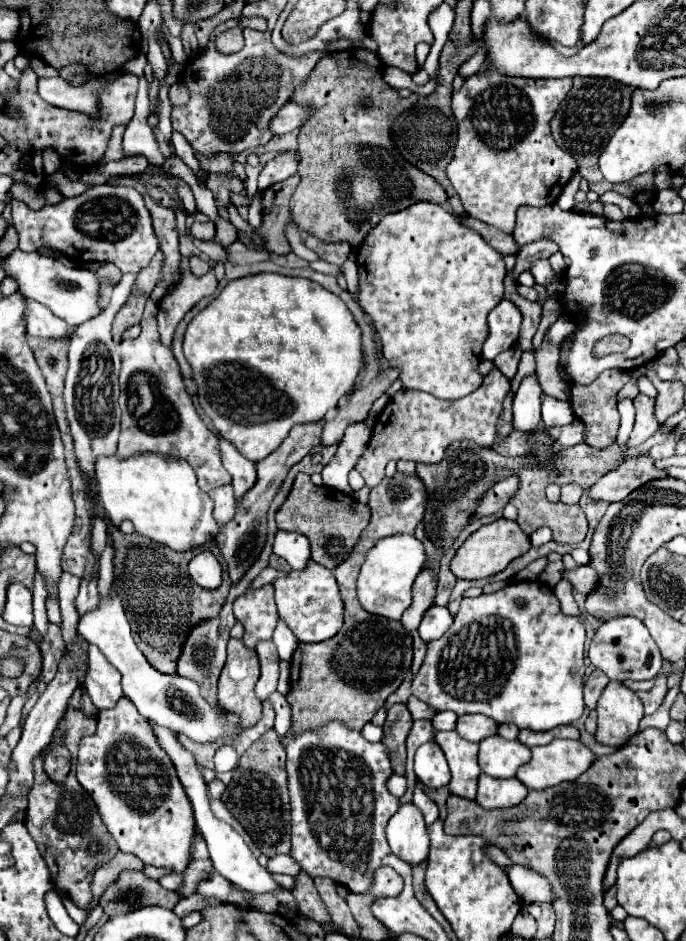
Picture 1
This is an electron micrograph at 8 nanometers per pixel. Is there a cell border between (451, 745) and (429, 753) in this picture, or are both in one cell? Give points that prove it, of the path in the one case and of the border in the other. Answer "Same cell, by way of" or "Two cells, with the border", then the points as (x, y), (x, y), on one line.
Two cells, with the border (434, 741), (443, 750), (450, 768), (452, 778), (448, 786)

